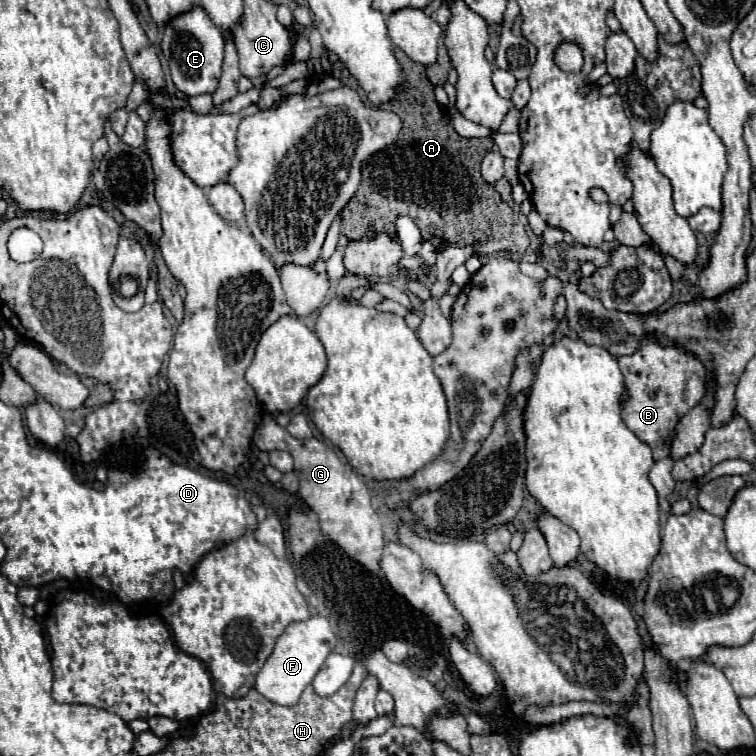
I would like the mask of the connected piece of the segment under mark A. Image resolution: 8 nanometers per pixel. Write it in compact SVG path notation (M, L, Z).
M396 49L396 57L404 65L408 85L404 85L402 94L385 105L390 105L402 119L402 131L392 145L378 151L378 155L372 155L372 161L362 167L358 201L354 195L340 211L340 233L348 239L360 239L366 227L392 233L394 217L408 215L418 225L422 239L438 239L442 247L462 247L480 241L482 255L502 251L524 253L528 249L526 233L516 229L512 209L502 201L494 185L486 183L480 175L480 163L486 147L494 145L492 139L460 137L450 125L448 113L436 102L434 85L428 81L426 69L406 57L400 49Z

